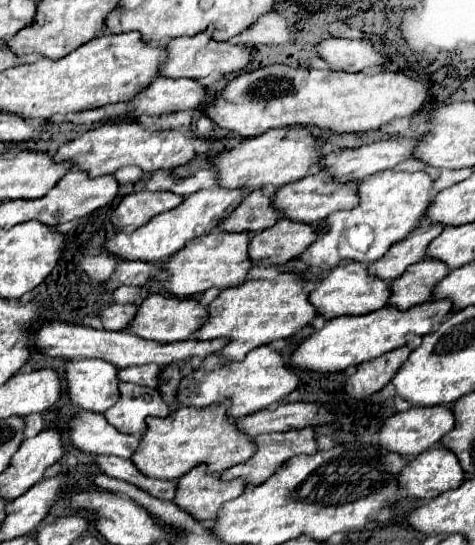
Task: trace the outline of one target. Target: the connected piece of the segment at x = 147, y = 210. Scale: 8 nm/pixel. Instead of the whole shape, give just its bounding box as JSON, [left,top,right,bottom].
[111,191,185,229]

